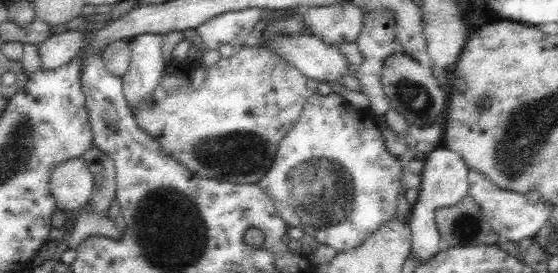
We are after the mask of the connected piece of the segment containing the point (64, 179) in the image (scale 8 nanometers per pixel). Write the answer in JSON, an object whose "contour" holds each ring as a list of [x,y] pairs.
{"contour":[[[82,156],[60,162],[49,179],[56,208],[62,211],[85,208],[93,194],[93,186],[93,175]]]}

